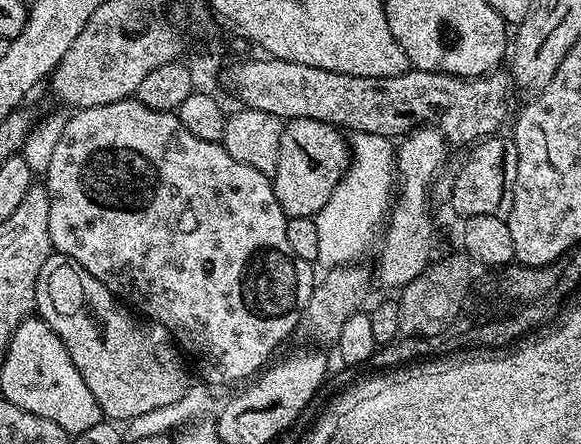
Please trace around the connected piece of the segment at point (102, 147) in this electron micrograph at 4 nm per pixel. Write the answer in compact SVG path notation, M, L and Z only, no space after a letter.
M138 99L80 109L71 116L66 118L63 134L53 150L53 159L50 160L45 174L47 192L51 195L49 233L52 250L56 254L64 253L67 261L75 261L81 267L85 267L85 271L89 271L93 279L100 281L110 293L115 294L132 310L138 311L154 324L164 325L170 329L178 348L188 358L191 356L195 360L200 375L204 377L200 378L208 386L231 385L234 381L241 381L245 377L254 378L272 360L271 352L290 333L296 332L299 315L309 303L309 295L317 284L317 273L315 277L314 271L311 270L314 269L312 262L297 259L297 255L293 255L293 250L289 247L289 238L285 236L288 217L281 211L281 203L277 203L272 178L233 159L233 155L225 151L222 143L197 139L197 135L185 131L185 127L174 112L152 109Z

